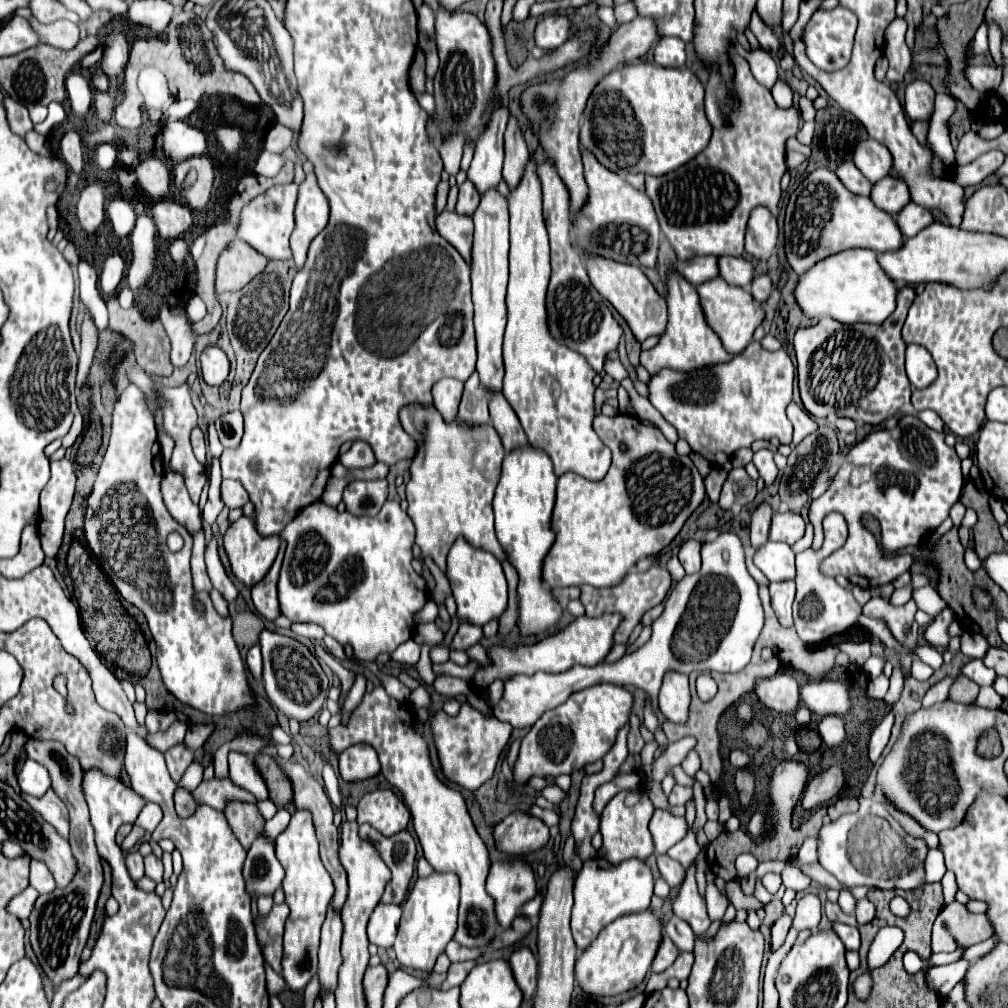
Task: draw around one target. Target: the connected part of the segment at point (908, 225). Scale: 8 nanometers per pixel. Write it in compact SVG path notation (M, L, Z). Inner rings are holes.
M910 202L898 216L896 216L896 222L902 230L904 236L916 236L916 232L928 228L928 224L934 222L934 214L926 208L920 208L918 204Z

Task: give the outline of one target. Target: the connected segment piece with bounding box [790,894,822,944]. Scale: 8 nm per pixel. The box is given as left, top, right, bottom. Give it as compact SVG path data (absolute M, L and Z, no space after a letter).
M806 894L804 898L798 900L796 916L794 916L794 922L792 922L792 928L790 928L790 944L796 942L796 936L802 930L812 930L814 932L818 928L820 912L822 912L822 904L820 904L816 894Z

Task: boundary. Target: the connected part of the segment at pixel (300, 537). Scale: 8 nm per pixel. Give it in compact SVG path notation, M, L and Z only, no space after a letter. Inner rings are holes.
M386 500L380 514L374 518L338 512L324 502L310 504L284 528L280 538L286 542L278 580L278 598L284 616L294 622L320 624L328 636L336 638L340 644L350 644L354 656L368 662L382 652L394 652L402 642L414 636L418 626L414 616L428 602L428 588L426 580L412 568L414 524L396 500Z

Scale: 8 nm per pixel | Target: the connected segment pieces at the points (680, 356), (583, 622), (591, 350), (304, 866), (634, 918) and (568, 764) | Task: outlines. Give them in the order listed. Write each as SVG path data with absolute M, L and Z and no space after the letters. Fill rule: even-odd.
M676 268L668 270L666 276L666 302L668 302L668 330L660 338L660 342L652 348L640 354L640 364L650 372L656 374L662 368L672 370L694 370L708 364L726 362L732 356L724 350L720 338L712 328L708 328L708 322L704 320L704 310L700 308L700 296L696 294L696 286L688 280L682 280L680 272Z
M604 614L598 618L590 616L580 616L576 618L570 626L564 630L556 632L554 636L548 636L546 640L534 644L534 646L514 646L514 648L504 648L504 646L494 646L490 650L490 668L480 668L474 676L474 686L478 690L486 690L488 684L496 678L506 680L512 674L534 674L534 672L550 672L550 674L560 674L566 672L568 668L582 664L582 666L596 666L604 662L608 652L614 646L614 632L620 626L620 620L624 620L620 614Z
M544 160L542 166L538 168L538 174L542 180L544 220L552 248L552 278L546 298L548 326L552 336L560 340L560 344L582 354L590 362L590 366L596 372L600 372L602 366L600 362L610 350L616 350L618 340L622 336L622 328L612 318L606 300L592 286L582 258L576 254L576 250L570 244L570 196L568 196L568 188L564 188L564 182L560 182L560 174L556 172L552 160Z
M296 810L296 814L292 814L288 828L276 840L276 856L286 870L282 888L286 894L286 904L290 908L290 916L286 920L286 930L284 930L282 976L290 990L304 990L310 978L316 974L320 928L326 918L326 908L334 892L332 878L328 876L318 856L318 840L314 834L312 816L308 812Z
M652 908L620 916L618 920L608 924L598 934L598 938L584 950L584 954L576 960L580 988L588 994L600 994L600 996L616 996L634 990L650 972L662 936L664 936L664 924Z
M596 684L592 688L574 692L558 708L544 712L542 718L522 738L520 754L512 770L512 782L522 788L534 776L548 778L572 774L576 770L584 770L586 764L602 760L616 742L618 730L630 722L632 708L634 696L622 686Z

